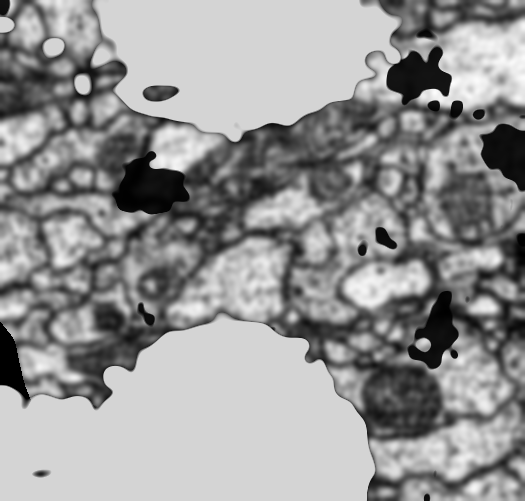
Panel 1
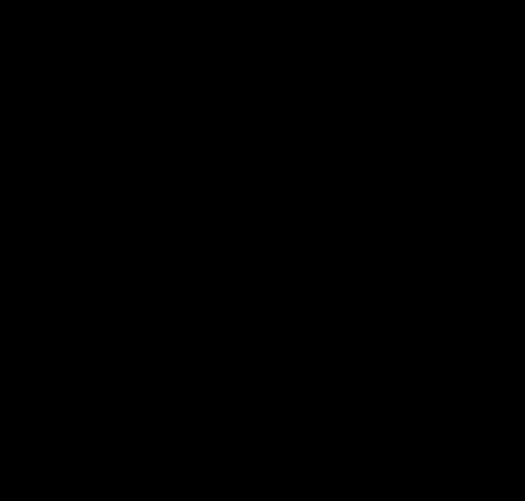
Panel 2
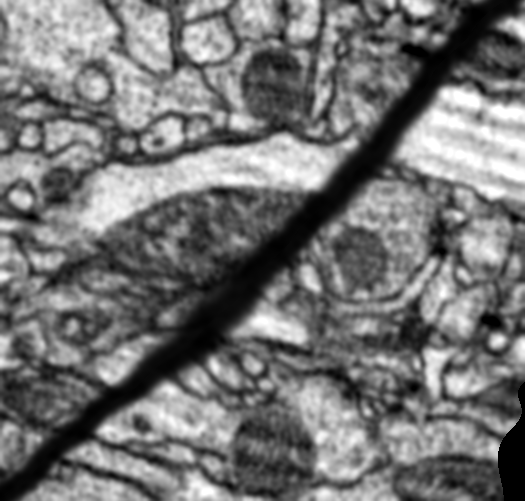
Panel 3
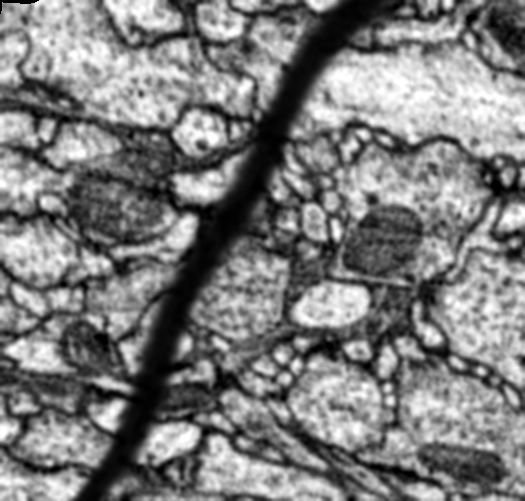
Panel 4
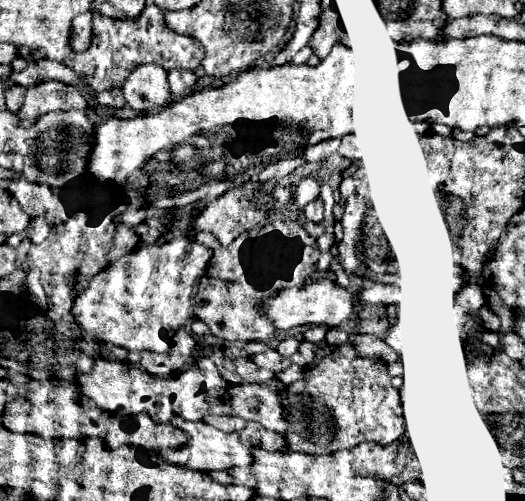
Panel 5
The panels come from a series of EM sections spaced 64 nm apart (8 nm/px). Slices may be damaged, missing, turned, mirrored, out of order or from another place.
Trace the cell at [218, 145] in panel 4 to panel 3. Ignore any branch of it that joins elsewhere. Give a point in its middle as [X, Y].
[158, 141]

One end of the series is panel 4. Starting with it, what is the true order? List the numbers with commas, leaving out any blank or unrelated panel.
4, 5, 1, 3

